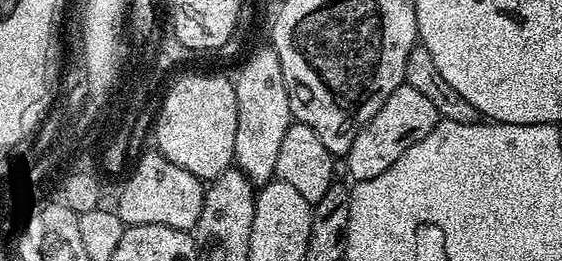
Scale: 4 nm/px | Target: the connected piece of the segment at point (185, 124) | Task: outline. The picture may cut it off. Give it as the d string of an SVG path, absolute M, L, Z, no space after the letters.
M183 75L167 91L163 104L159 107L159 116L155 119L155 143L160 155L164 155L173 165L189 169L198 179L210 181L216 179L222 171L232 166L237 141L237 97L235 85L223 75Z

